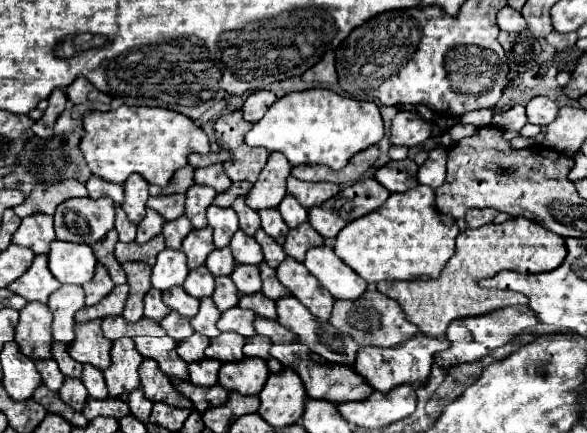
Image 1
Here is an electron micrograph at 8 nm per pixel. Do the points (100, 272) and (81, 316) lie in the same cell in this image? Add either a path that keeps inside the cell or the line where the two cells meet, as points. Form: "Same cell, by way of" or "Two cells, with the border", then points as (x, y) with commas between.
Two cells, with the border (86, 306), (93, 306), (99, 304), (99, 301), (102, 301), (109, 293), (111, 293), (115, 285)

